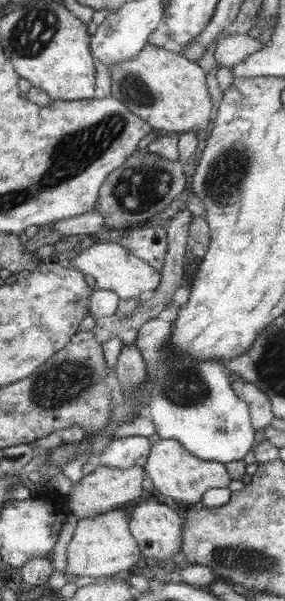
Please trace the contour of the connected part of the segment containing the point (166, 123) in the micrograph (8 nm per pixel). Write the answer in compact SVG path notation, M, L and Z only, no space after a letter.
M148 43L142 49L142 52L138 55L137 58L131 58L130 60L113 63L109 70L111 71L112 95L125 103L132 112L134 112L136 115L139 115L139 118L146 119L146 121L150 123L152 130L156 133L175 134L178 136L185 132L199 132L199 128L208 127L207 124L209 124L209 120L211 120L211 110L213 110L213 98L211 98L209 92L209 84L206 82L207 74L202 70L198 62L185 58L181 53L170 52L169 50L165 50L165 48L159 48L153 44Z

